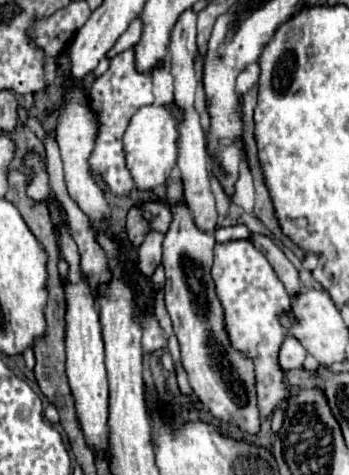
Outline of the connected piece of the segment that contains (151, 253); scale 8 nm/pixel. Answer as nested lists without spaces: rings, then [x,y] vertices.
[[[152,230],[144,238],[144,242],[140,244],[140,248],[138,248],[138,268],[140,268],[142,274],[152,276],[156,266],[160,264],[160,260],[162,260],[162,240],[164,240],[164,236],[158,234],[156,230]]]

